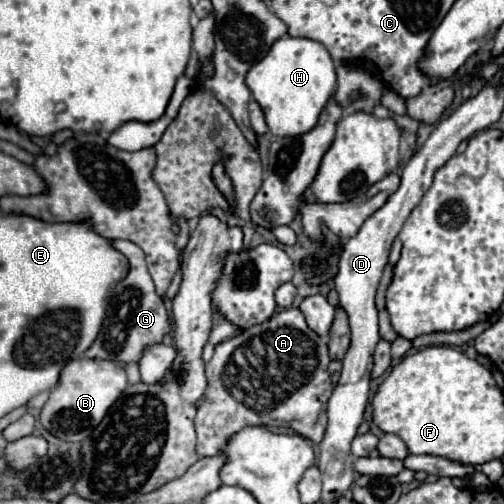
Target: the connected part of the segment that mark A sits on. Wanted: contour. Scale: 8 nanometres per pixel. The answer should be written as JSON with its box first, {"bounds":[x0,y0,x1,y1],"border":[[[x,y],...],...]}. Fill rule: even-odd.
{"bounds":[196,308,332,456],"border":[[[286,308],[276,312],[270,320],[242,330],[238,336],[216,346],[212,360],[206,364],[208,390],[206,400],[196,414],[198,456],[216,456],[222,452],[228,436],[244,426],[288,426],[300,436],[320,442],[326,430],[326,402],[332,394],[332,382],[328,374],[328,346],[326,342],[308,328],[298,308]]]}

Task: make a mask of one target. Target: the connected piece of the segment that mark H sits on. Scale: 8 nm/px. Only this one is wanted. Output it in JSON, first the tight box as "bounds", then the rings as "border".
{"bounds":[246,36,336,136],"border":[[[282,36],[270,52],[250,68],[246,84],[264,108],[268,130],[274,136],[302,136],[310,132],[336,90],[336,68],[328,50],[312,38]]]}

